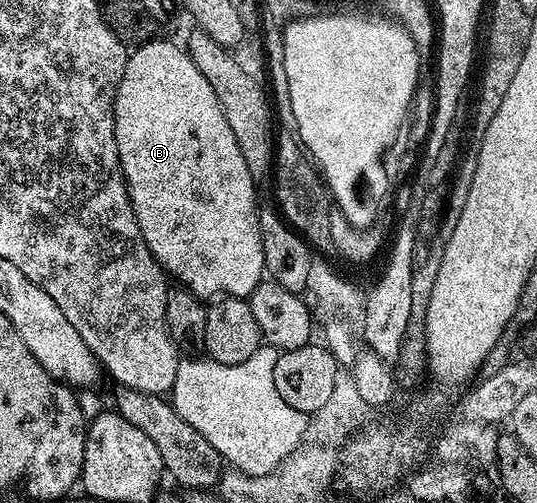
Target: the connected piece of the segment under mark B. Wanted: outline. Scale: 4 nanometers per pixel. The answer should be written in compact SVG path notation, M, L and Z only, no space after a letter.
M169 38L148 40L146 44L138 44L129 52L129 61L123 70L123 78L119 82L115 94L113 117L115 118L115 146L119 150L119 162L123 170L125 185L129 191L129 201L133 207L135 218L139 222L139 230L143 230L143 238L158 264L178 285L191 289L196 296L217 298L224 294L248 298L255 290L255 286L261 283L266 275L263 242L257 221L259 211L259 203L257 204L258 185L253 179L251 170L247 170L247 162L243 162L239 142L235 140L234 131L231 130L226 118L224 118L219 99L211 90L210 83L207 82L206 78L203 78L203 74L199 72L195 62L192 61L180 43L179 45L172 44Z

